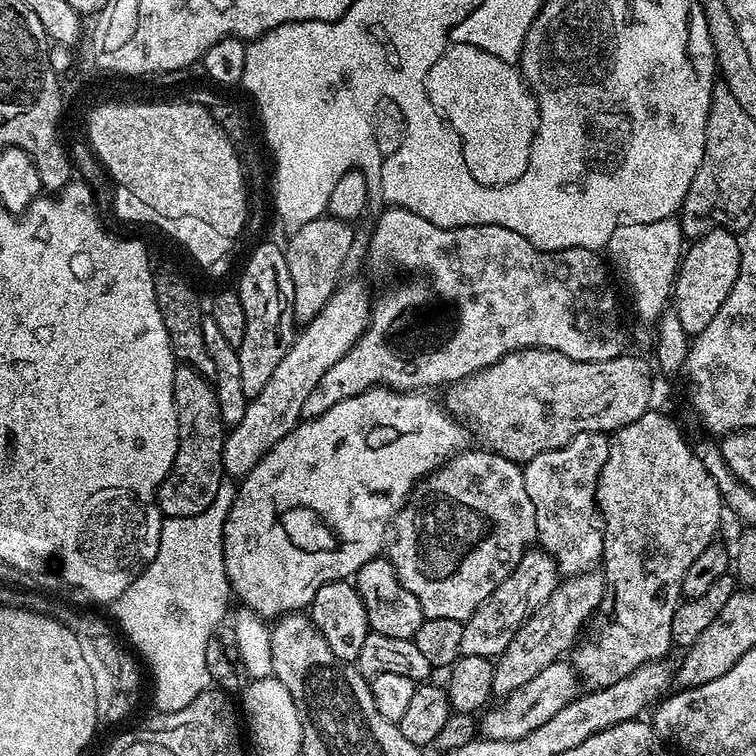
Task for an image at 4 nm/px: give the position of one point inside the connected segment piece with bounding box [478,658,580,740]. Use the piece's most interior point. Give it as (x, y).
(521, 712)

